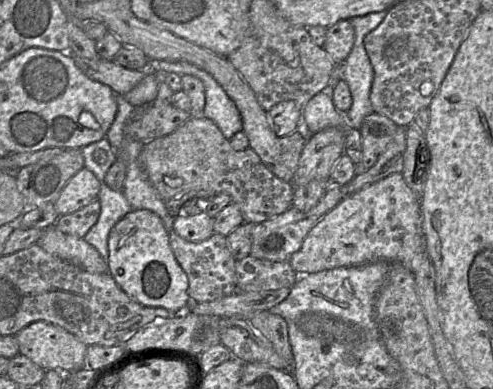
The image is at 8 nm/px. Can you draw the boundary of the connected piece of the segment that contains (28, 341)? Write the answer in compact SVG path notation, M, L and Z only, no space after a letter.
M36 321L20 330L16 335L19 354L29 358L44 370L58 370L62 373L71 373L86 366L87 346L74 335L60 326Z

